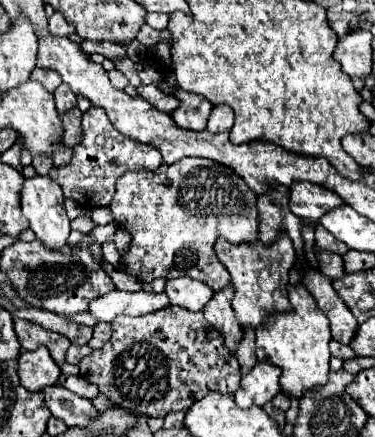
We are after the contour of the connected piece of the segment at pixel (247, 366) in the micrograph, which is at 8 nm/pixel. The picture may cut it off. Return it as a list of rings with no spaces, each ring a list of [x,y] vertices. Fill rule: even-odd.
[[[241,328],[241,330],[243,330],[243,340],[239,342],[237,358],[239,358],[239,364],[241,364],[241,372],[247,374],[257,362],[257,356],[255,356],[255,330],[253,328]]]

